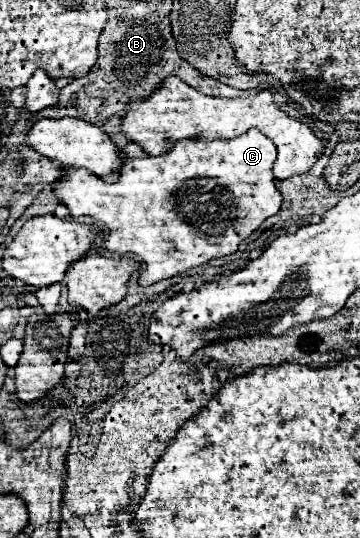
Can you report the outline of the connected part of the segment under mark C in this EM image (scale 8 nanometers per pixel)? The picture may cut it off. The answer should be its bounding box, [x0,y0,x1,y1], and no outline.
[53,129,283,287]

